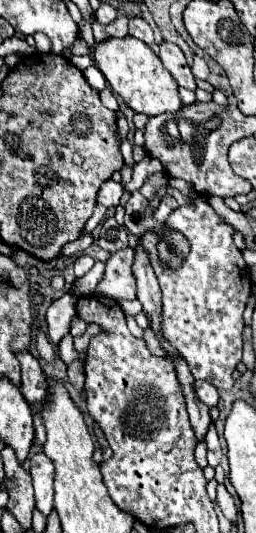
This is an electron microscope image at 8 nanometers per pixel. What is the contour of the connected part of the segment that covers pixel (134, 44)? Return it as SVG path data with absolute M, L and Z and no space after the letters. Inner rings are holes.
M123 37L123 39L107 39L95 45L93 53L99 71L109 81L115 95L119 95L133 111L145 113L149 117L161 113L177 113L183 107L179 97L179 85L171 77L171 73L163 67L161 59L139 39Z

